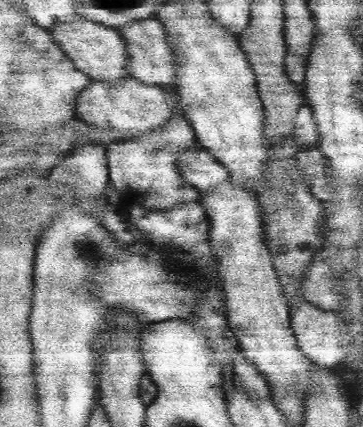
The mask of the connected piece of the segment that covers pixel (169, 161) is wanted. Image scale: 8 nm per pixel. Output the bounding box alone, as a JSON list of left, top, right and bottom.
[105,114,201,213]

